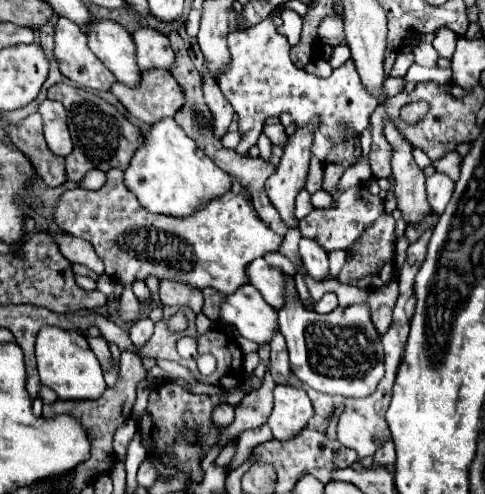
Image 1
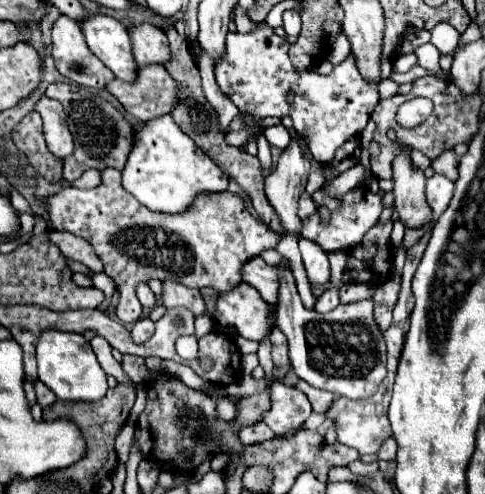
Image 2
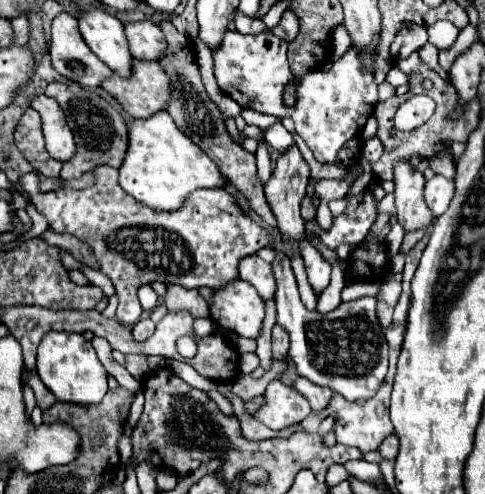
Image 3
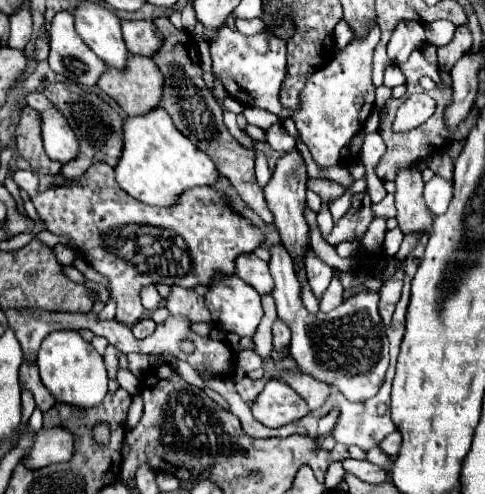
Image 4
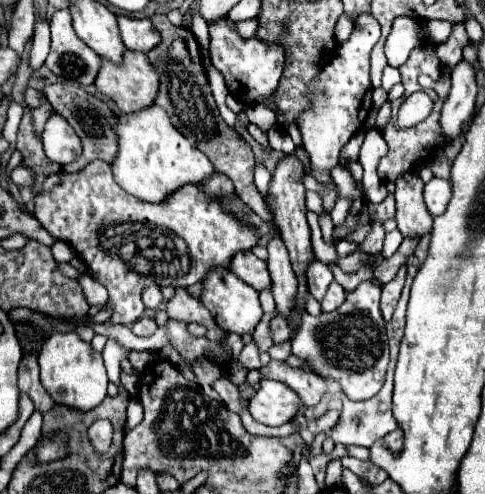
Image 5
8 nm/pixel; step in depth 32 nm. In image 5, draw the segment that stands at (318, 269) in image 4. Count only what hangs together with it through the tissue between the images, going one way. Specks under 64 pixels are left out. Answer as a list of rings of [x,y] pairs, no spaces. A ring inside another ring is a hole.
[[[316,260],[316,264],[310,264],[308,268],[308,288],[310,288],[310,294],[322,302],[324,298],[324,292],[328,290],[330,282],[332,282],[332,272],[326,264],[322,264],[320,260]]]

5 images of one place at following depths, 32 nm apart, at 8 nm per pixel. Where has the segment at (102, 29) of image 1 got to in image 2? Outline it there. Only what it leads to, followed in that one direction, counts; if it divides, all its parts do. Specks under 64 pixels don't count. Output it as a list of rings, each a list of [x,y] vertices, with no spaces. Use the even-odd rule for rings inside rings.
[[[88,14],[80,22],[88,48],[114,72],[120,80],[136,76],[136,62],[130,50],[126,26],[106,14]]]

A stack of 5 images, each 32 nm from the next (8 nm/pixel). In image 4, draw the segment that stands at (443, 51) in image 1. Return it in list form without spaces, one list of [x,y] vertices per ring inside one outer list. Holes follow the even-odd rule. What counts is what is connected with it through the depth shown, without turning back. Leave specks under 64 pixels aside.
[[[436,20],[425,26],[427,42],[436,47],[445,46],[452,40],[455,25],[448,20]]]

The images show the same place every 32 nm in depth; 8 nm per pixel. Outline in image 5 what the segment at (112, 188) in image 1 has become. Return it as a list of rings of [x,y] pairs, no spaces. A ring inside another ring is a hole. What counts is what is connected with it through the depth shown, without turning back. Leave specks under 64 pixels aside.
[[[92,160],[80,172],[60,172],[60,184],[54,186],[44,196],[34,198],[34,216],[36,220],[56,238],[68,242],[78,258],[92,272],[92,278],[108,290],[108,302],[102,306],[112,308],[108,320],[110,326],[132,324],[142,312],[142,290],[150,284],[158,286],[190,286],[204,278],[204,272],[212,266],[228,268],[230,258],[240,250],[250,250],[258,242],[258,234],[248,228],[244,222],[222,212],[218,200],[210,200],[198,186],[185,185],[166,196],[162,202],[146,202],[128,192],[124,192],[114,180],[110,164],[102,160]]]

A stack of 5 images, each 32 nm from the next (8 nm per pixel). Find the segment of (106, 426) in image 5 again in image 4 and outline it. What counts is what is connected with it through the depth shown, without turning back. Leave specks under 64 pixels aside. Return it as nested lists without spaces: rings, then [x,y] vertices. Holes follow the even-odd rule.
[[[98,424],[94,430],[92,430],[92,436],[96,440],[96,444],[100,444],[100,448],[104,448],[110,440],[110,428],[108,424]]]

